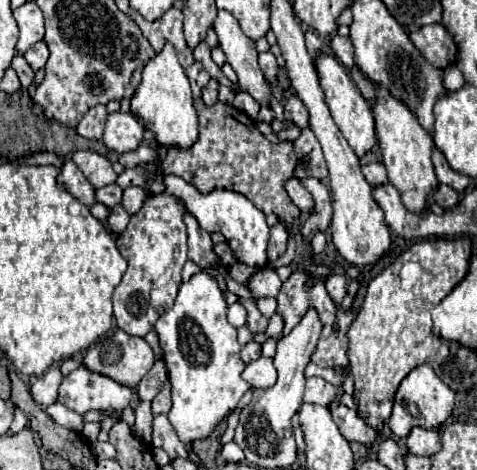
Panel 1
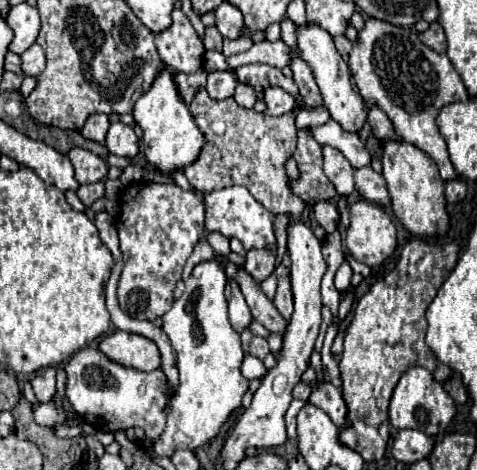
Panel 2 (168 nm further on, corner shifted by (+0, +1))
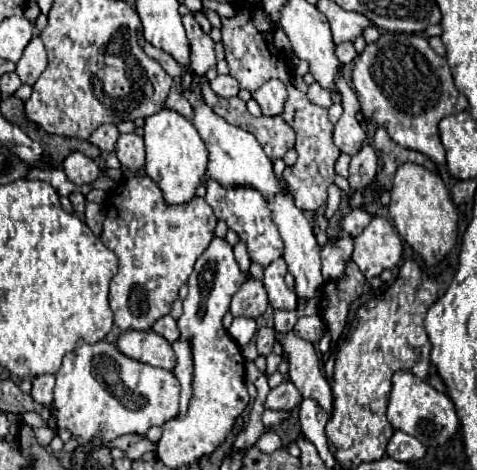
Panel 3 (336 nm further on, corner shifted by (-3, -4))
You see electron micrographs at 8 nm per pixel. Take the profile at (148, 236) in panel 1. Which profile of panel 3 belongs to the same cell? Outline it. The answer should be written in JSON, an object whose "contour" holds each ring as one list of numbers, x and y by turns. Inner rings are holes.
{"contour":[[131,175,119,181,107,193,105,203,109,205,107,205,107,219,103,223,101,241,119,259,119,271,111,281,111,293,109,293,109,303,115,315,115,325,121,327,123,331,127,329,147,331,153,327,157,319,169,313,173,301,179,295,179,287,187,281,197,257,207,249,207,245,213,239,217,217,213,215,211,205,203,197,193,197,189,203,181,203,181,205,165,203,163,191,147,175]]}

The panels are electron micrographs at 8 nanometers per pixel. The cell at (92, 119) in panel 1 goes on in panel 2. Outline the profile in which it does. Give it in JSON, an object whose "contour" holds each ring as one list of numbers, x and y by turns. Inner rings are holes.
{"contour":[[92,114,92,116,86,120,86,126,84,126,84,130,82,130,82,136,88,138,88,140,94,140,94,142,104,144,108,126,110,126,110,122,108,122,108,116,106,116,106,114]]}

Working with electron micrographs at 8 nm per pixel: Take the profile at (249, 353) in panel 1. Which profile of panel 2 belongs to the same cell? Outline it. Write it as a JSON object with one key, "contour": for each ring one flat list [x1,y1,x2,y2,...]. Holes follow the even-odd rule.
{"contour":[[254,336,252,342,250,342,250,354,256,356,256,358,260,358,260,360,264,360,264,358,270,354,266,338,262,338,262,336]]}

